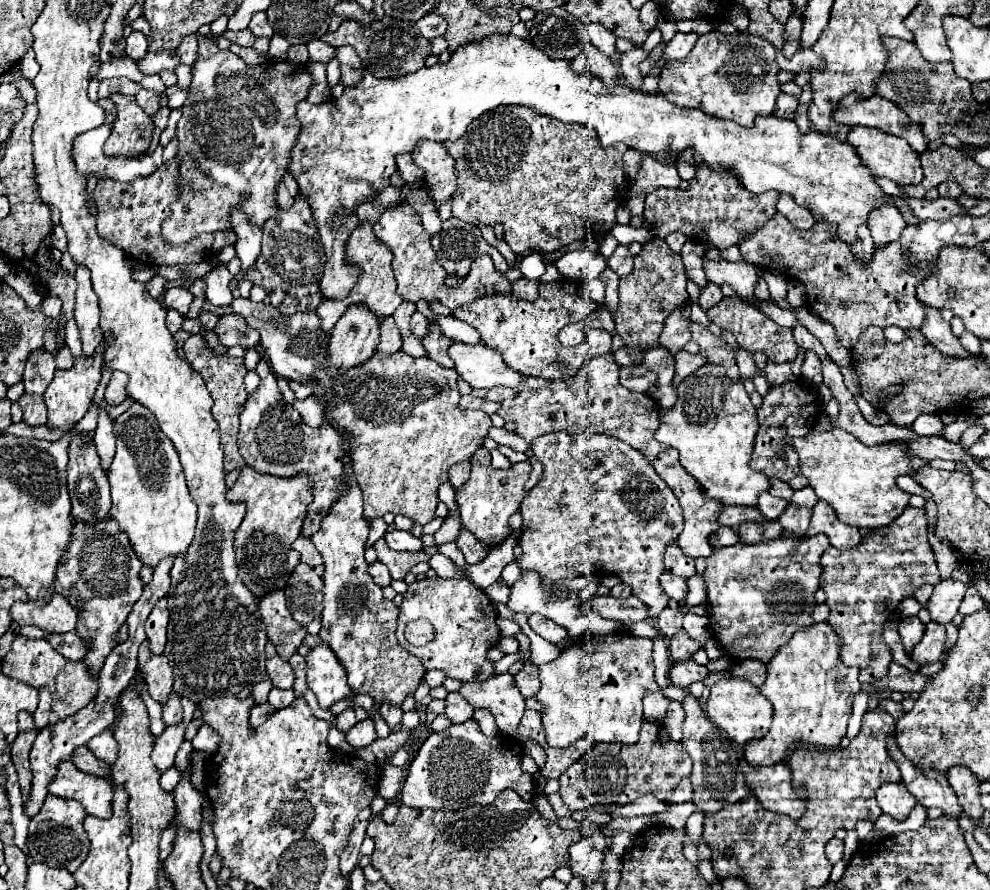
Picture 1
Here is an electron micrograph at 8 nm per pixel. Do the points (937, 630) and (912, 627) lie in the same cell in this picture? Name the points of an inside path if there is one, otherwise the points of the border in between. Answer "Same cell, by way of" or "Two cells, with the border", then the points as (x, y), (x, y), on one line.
Two cells, with the border (910, 655), (911, 651), (914, 651), (914, 648), (922, 641), (923, 635), (926, 631), (925, 626)

